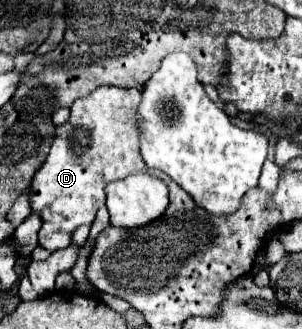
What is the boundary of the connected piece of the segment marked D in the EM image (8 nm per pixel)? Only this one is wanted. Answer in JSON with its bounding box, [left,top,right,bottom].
[32,87,146,251]

